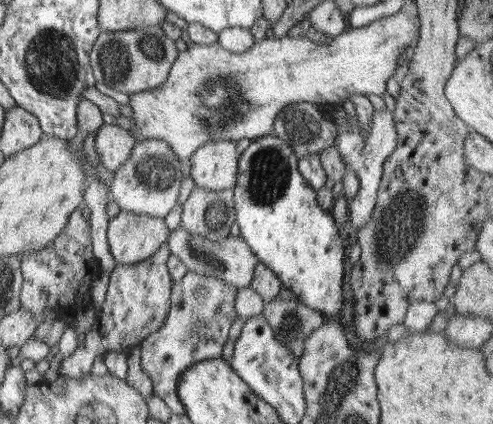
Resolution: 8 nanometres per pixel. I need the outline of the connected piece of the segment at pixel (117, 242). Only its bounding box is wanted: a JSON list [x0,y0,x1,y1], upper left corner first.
[107,210,168,266]

